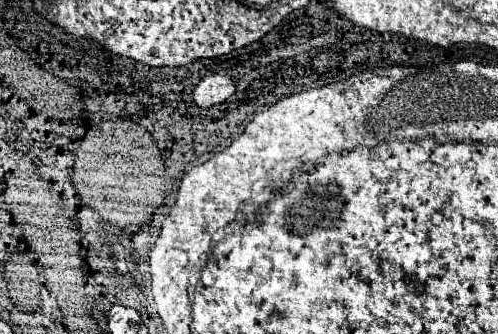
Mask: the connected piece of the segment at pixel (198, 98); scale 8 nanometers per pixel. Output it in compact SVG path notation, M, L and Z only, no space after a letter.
M209 75L201 79L201 83L193 91L193 103L201 109L209 109L213 105L223 103L235 93L235 85L231 77L225 75Z

